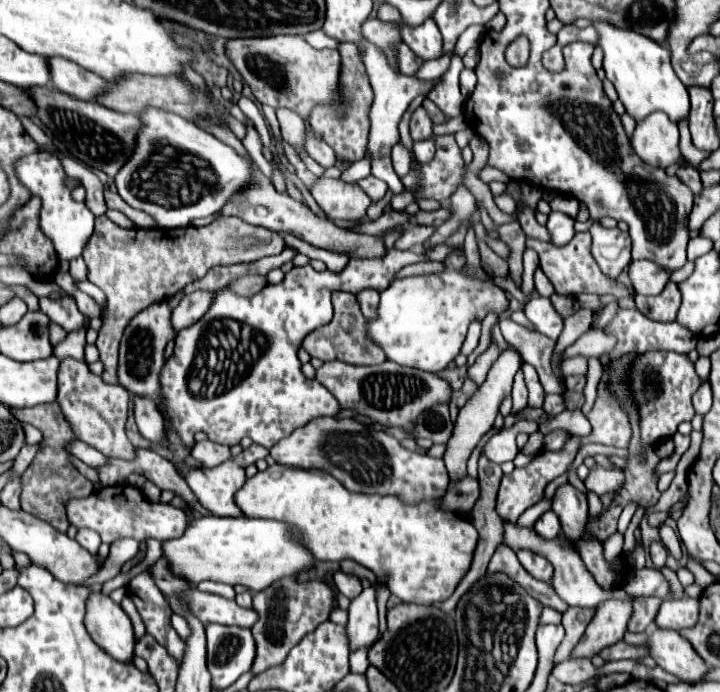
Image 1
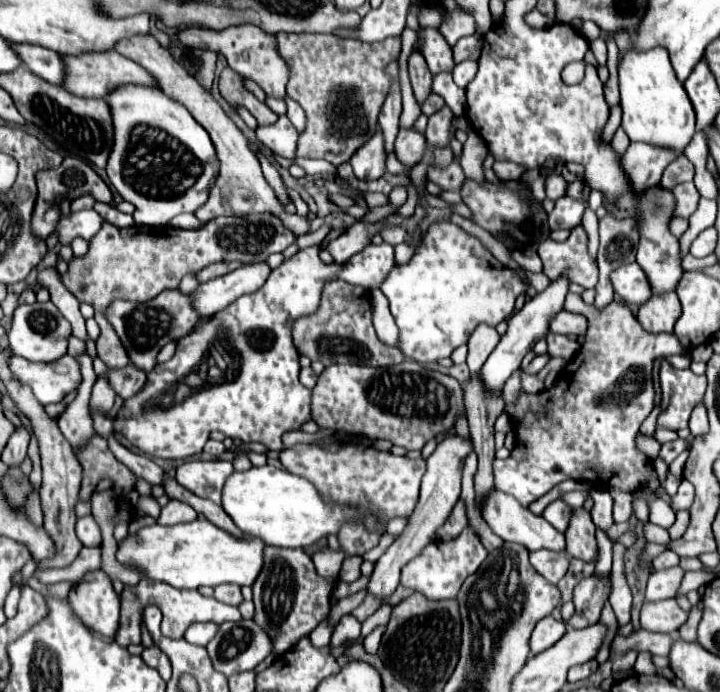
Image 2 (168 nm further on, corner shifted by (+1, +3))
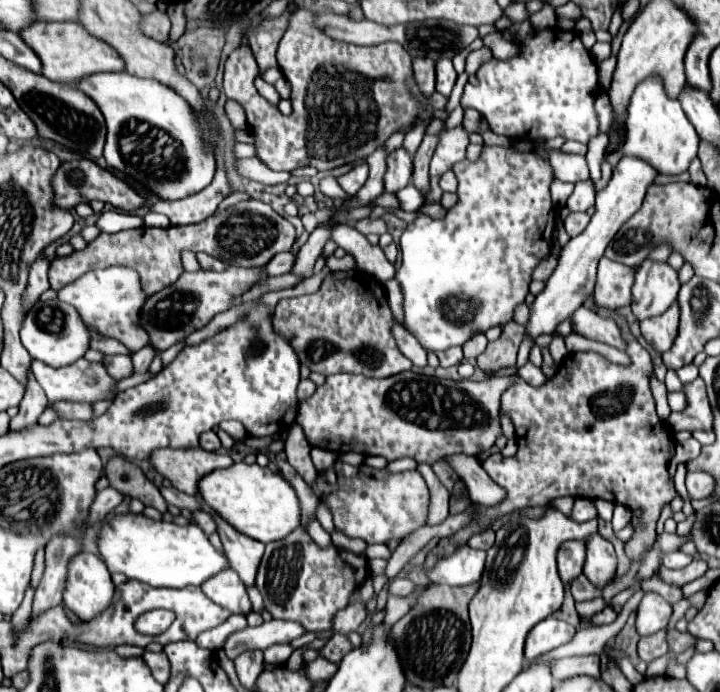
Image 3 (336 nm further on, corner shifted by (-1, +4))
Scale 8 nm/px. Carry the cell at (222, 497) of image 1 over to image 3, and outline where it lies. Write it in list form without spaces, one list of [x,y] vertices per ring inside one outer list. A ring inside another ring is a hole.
[[[185,448],[185,450],[153,450],[149,456],[151,466],[163,478],[167,478],[173,488],[185,494],[197,494],[197,482],[217,470],[233,464],[229,454],[207,452],[203,448]]]

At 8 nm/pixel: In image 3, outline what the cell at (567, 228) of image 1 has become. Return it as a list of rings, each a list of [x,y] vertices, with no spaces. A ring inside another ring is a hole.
[[[587,178],[583,182],[577,182],[573,194],[567,200],[567,206],[571,208],[571,212],[585,212],[593,204],[595,204],[595,186],[593,186],[593,180]]]

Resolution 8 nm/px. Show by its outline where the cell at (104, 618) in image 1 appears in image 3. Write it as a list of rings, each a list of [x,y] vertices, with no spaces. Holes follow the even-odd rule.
[[[79,552],[69,558],[63,604],[81,620],[89,620],[113,600],[111,574],[97,554]]]

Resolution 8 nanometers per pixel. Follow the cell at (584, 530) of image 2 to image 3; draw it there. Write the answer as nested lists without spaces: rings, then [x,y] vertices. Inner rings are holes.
[[[599,534],[591,536],[587,540],[587,560],[583,574],[599,588],[607,586],[615,578],[617,570],[617,558],[613,544],[609,540],[603,540]]]

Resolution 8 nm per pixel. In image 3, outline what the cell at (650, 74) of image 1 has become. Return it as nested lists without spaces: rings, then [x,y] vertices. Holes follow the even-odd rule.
[[[653,76],[641,82],[631,96],[627,118],[627,140],[623,148],[606,156],[604,161],[615,167],[623,154],[629,154],[651,164],[657,170],[657,174],[677,176],[685,172],[691,160],[697,156],[697,144],[699,136],[693,130],[693,124],[687,120],[685,112],[681,110],[681,104],[677,100],[669,100],[661,86],[661,80]]]

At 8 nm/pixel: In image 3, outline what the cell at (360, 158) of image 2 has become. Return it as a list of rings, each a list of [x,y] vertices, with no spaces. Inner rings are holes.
[[[357,164],[351,172],[347,172],[345,176],[339,176],[337,182],[349,196],[353,196],[365,184],[367,176],[369,176],[369,166],[367,164]]]

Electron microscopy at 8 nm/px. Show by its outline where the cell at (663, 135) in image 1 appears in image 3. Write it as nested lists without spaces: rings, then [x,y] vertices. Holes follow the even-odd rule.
[[[623,156],[619,164],[613,168],[613,178],[609,180],[607,188],[597,192],[597,202],[595,202],[597,210],[591,216],[589,226],[563,246],[559,256],[559,266],[555,268],[553,276],[547,280],[545,290],[533,302],[531,318],[527,324],[527,332],[531,334],[533,340],[539,334],[553,334],[557,324],[571,318],[573,310],[583,306],[583,302],[593,294],[597,262],[601,260],[607,244],[617,234],[621,224],[625,224],[633,216],[633,212],[639,210],[645,198],[645,190],[655,180],[655,176],[657,176],[655,168],[651,168],[647,162],[633,156]]]

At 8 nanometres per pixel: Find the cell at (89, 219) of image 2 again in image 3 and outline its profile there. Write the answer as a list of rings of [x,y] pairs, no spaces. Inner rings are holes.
[[[105,212],[99,220],[97,226],[103,232],[121,232],[127,228],[143,228],[143,218],[137,214],[123,214],[123,212]]]

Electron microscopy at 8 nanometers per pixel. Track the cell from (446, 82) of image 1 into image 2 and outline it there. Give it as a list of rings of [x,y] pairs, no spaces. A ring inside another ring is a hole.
[[[443,105],[437,113],[433,113],[429,117],[429,125],[425,131],[427,143],[429,145],[447,145],[451,121],[453,121],[453,111],[447,105]]]

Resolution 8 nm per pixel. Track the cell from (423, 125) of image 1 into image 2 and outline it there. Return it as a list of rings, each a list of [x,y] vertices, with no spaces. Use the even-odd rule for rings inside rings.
[[[413,127],[399,131],[395,141],[395,155],[403,165],[413,167],[423,159],[425,151],[427,151],[427,141],[423,133],[415,131]]]

